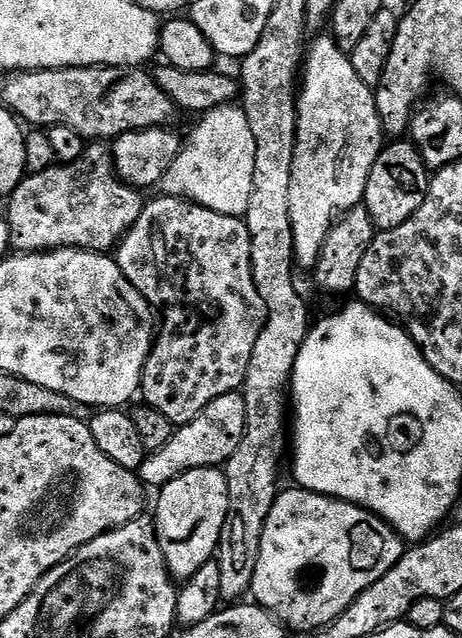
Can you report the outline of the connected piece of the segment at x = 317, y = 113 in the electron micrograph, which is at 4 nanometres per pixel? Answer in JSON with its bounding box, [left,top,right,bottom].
[291,35,383,262]

